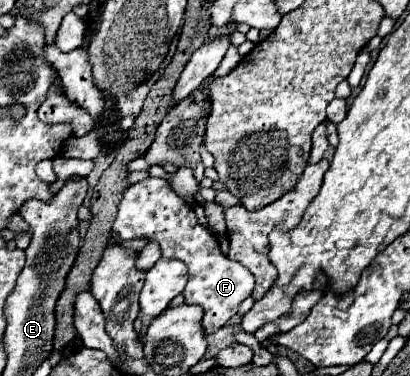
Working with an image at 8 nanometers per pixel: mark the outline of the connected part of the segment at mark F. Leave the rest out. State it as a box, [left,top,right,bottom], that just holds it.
[113,177,255,333]

